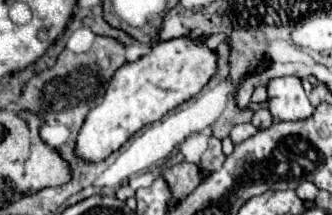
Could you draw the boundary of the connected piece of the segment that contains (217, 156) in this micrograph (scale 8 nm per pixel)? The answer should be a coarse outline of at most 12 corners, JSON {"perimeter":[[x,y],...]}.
{"perimeter":[[210,136],[200,170],[216,172],[224,164],[222,142]]}

